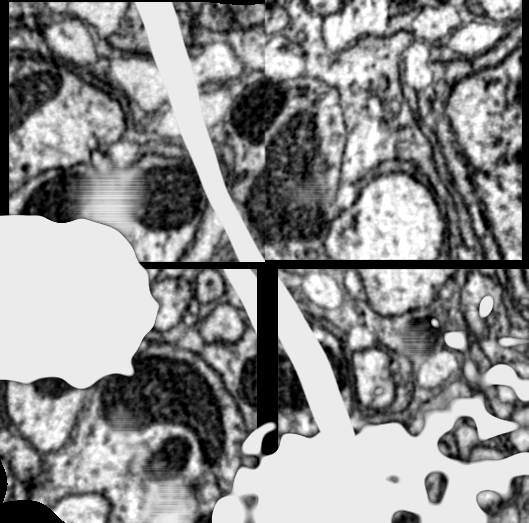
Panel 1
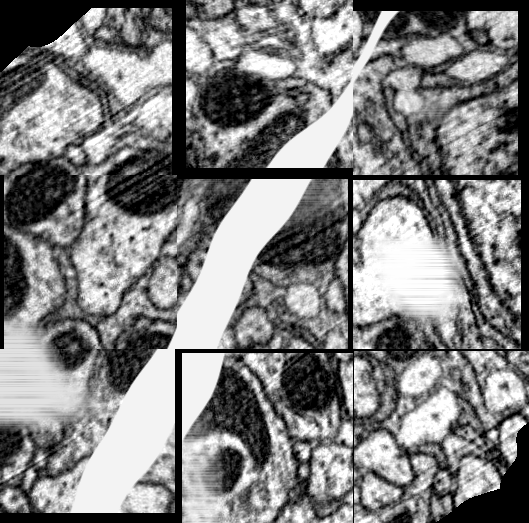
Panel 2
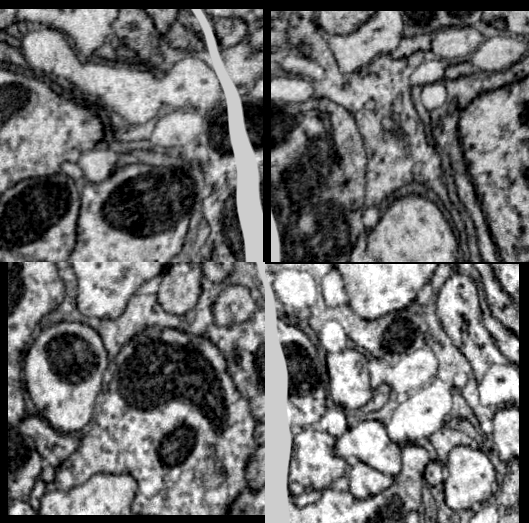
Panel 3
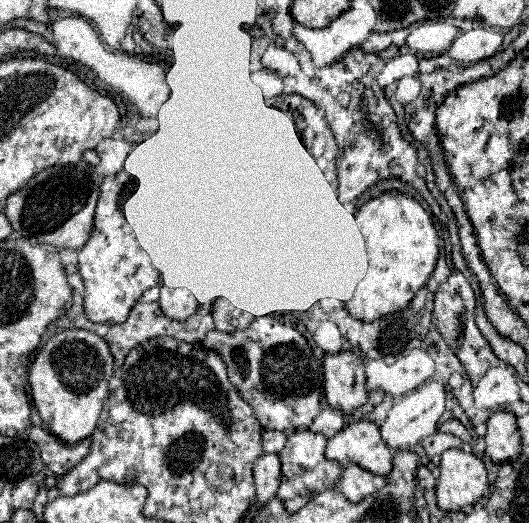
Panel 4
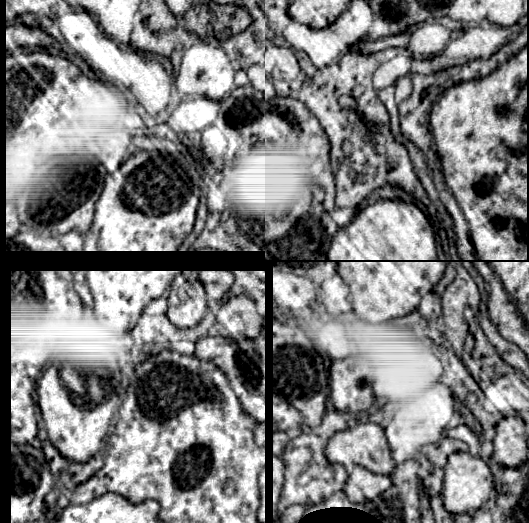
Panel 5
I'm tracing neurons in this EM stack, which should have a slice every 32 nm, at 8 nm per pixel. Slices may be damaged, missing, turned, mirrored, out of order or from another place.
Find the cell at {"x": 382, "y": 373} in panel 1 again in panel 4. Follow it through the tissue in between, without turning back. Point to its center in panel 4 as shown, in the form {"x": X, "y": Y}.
{"x": 344, "y": 373}

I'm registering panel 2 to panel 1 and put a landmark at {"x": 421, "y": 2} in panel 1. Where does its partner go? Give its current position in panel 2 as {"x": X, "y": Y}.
{"x": 412, "y": 27}

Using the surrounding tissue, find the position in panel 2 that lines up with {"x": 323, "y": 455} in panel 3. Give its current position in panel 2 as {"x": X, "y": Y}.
{"x": 338, "y": 470}

